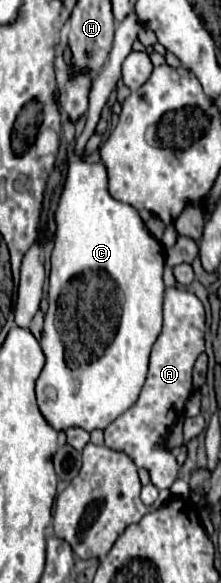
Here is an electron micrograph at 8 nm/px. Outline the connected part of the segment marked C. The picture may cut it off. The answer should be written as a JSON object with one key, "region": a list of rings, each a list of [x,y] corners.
{"region":[[[78,136],[74,150],[67,157],[69,174],[55,212],[57,232],[51,254],[49,310],[41,336],[47,364],[37,380],[37,404],[45,420],[57,432],[69,428],[83,428],[87,432],[97,428],[105,430],[129,410],[145,384],[149,354],[161,334],[165,248],[147,232],[133,206],[121,204],[109,196],[105,166],[79,160],[86,143]]]}

